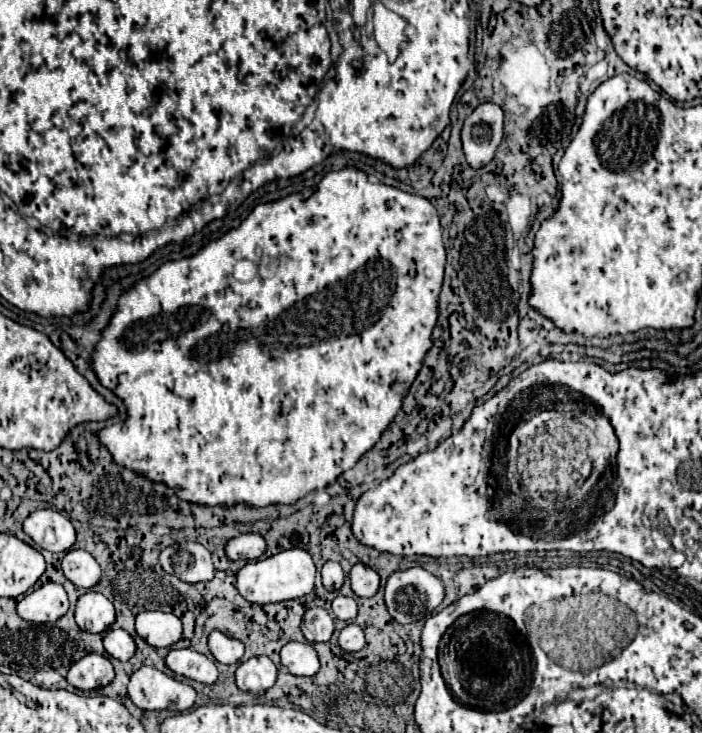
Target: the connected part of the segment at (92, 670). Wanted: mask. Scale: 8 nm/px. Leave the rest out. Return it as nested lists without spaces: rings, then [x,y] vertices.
[[[88,653],[70,667],[66,679],[76,689],[92,691],[98,687],[106,687],[114,679],[114,667],[108,657],[98,653]]]

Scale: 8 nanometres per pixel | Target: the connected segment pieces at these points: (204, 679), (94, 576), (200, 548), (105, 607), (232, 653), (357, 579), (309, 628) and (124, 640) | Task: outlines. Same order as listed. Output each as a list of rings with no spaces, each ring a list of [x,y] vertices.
[[[172,649],[166,657],[166,665],[178,675],[184,675],[206,685],[218,679],[218,669],[214,661],[192,649]]]
[[[70,549],[62,559],[64,575],[82,589],[92,589],[100,581],[100,565],[96,559],[82,549]]]
[[[180,543],[166,547],[160,553],[160,565],[166,573],[188,583],[210,581],[216,571],[210,551],[200,543]]]
[[[98,591],[84,593],[76,603],[76,623],[82,631],[102,633],[116,621],[116,609],[110,599]]]
[[[212,631],[210,633],[208,647],[210,647],[210,653],[214,655],[214,659],[218,663],[224,663],[224,665],[234,665],[244,655],[244,643],[234,639],[234,637],[224,635],[222,631]]]
[[[362,563],[352,567],[350,581],[352,581],[352,591],[358,597],[374,597],[374,593],[380,587],[380,575]]]
[[[322,607],[308,609],[304,613],[304,619],[302,619],[302,633],[304,633],[306,641],[310,641],[310,643],[330,641],[332,633],[334,633],[332,615],[326,609],[322,609]]]
[[[110,629],[104,637],[104,649],[118,661],[130,661],[136,655],[136,643],[124,629]]]

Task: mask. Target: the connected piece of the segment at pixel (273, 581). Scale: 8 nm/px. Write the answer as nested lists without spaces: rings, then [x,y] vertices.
[[[288,549],[266,559],[248,561],[236,575],[236,587],[242,593],[242,597],[250,603],[260,603],[260,605],[280,603],[308,595],[314,589],[314,575],[316,575],[316,567],[308,551]]]

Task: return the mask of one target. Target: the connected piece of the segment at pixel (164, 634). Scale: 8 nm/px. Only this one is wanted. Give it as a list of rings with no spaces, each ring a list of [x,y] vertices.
[[[144,611],[136,617],[136,633],[152,647],[172,647],[182,639],[182,621],[174,613]]]

